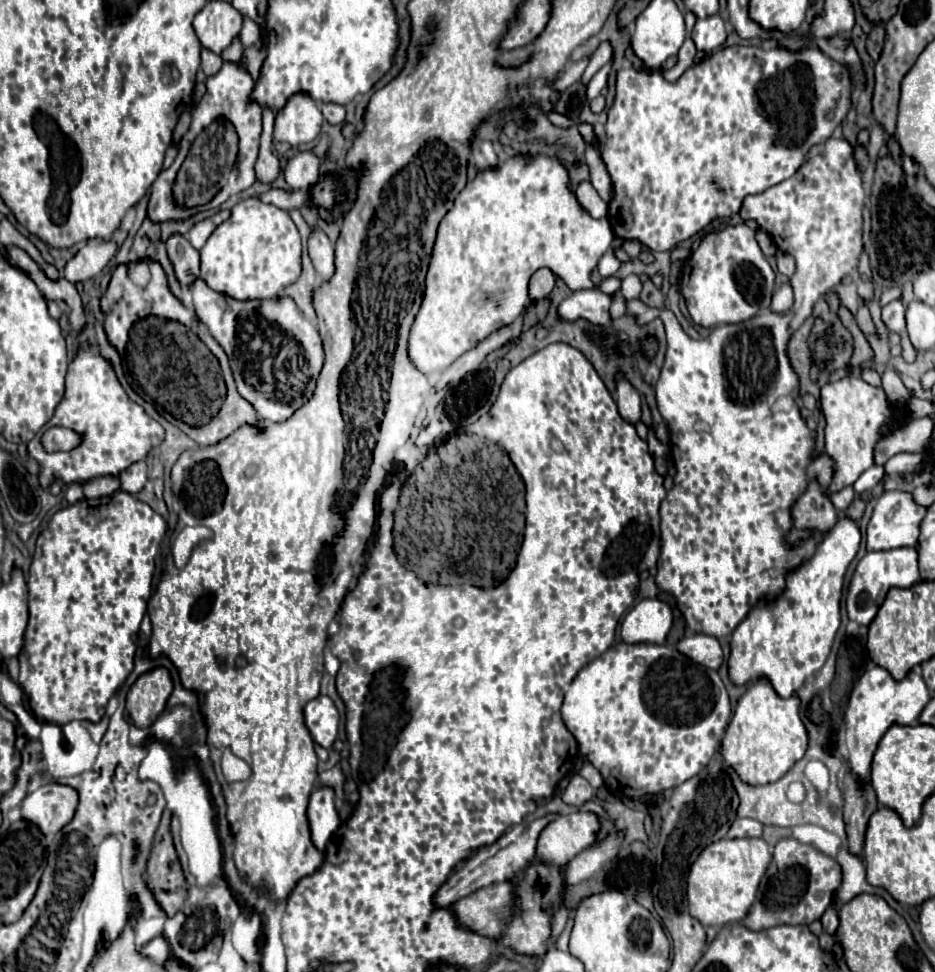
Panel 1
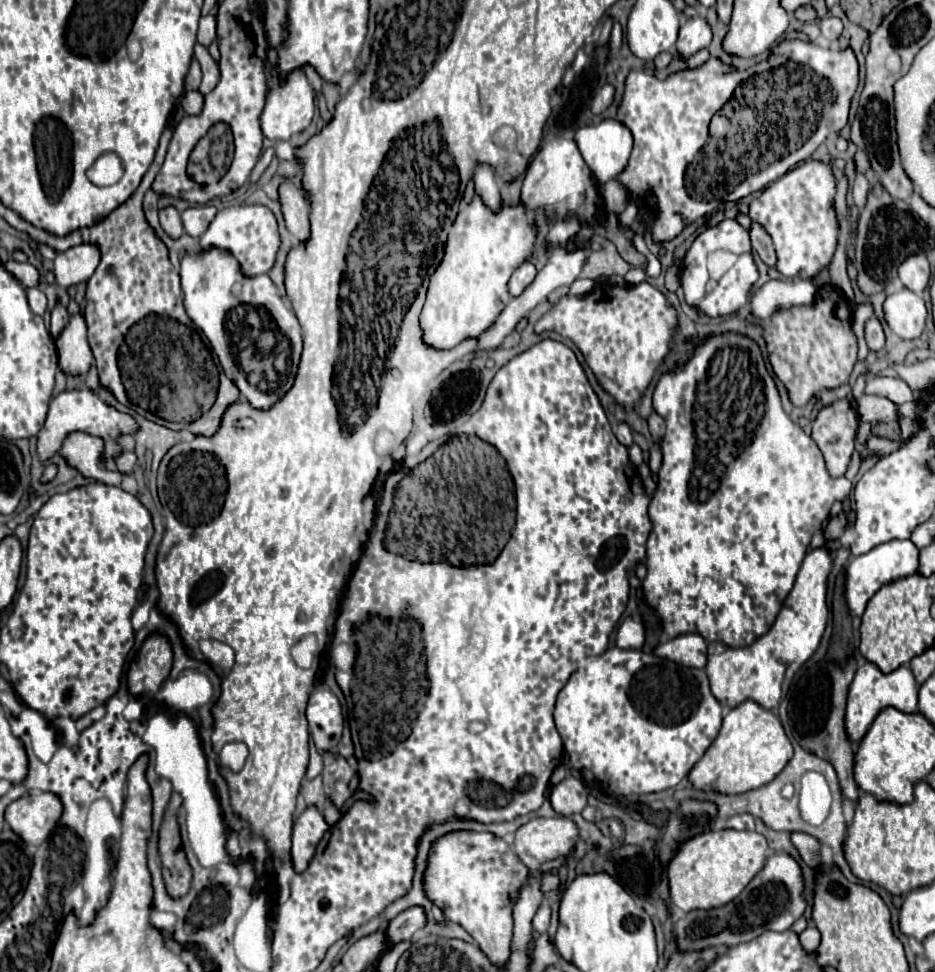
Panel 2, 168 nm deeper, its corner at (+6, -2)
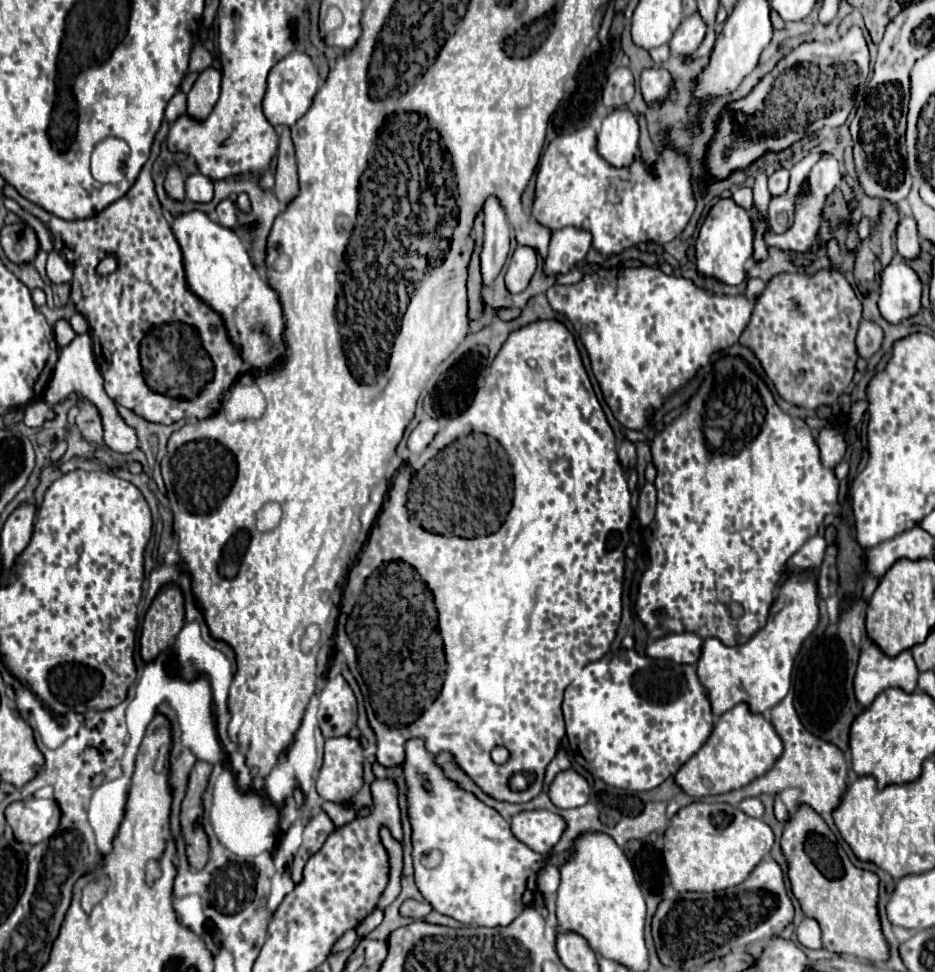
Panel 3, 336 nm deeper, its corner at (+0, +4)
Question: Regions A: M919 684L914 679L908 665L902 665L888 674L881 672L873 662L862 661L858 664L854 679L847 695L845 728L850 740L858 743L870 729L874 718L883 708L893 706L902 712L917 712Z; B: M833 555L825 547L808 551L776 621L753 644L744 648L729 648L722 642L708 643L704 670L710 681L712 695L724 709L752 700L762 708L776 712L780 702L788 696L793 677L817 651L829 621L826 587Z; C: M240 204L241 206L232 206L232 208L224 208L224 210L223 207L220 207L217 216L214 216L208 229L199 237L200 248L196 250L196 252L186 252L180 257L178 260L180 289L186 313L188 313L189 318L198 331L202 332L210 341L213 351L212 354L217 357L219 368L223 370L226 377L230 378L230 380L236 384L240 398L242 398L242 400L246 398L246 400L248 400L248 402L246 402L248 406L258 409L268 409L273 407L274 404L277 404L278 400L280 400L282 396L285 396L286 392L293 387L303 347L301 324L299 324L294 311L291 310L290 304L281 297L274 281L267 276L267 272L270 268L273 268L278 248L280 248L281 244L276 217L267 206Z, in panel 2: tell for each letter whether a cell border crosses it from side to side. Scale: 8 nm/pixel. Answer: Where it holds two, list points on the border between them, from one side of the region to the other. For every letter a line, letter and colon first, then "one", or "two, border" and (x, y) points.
A: one
B: one
C: two, border (200, 247), (216, 246), (228, 250), (246, 275), (266, 274)

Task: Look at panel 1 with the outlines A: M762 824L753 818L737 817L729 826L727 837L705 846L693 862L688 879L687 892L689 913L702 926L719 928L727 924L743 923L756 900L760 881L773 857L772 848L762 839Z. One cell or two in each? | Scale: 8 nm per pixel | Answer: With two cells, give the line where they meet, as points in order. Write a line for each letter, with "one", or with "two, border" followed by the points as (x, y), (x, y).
A: two, border (726, 837), (744, 837), (761, 837)

